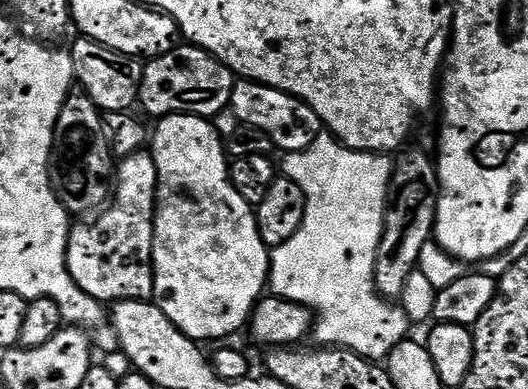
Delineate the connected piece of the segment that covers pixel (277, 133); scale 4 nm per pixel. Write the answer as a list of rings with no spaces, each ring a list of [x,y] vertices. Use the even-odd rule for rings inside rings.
[[[237,78],[230,106],[240,118],[241,124],[258,128],[275,146],[277,143],[285,153],[306,149],[322,134],[318,113],[314,113],[314,109],[310,109],[308,103],[295,99],[285,91],[268,87],[264,83],[256,83],[252,79]]]

